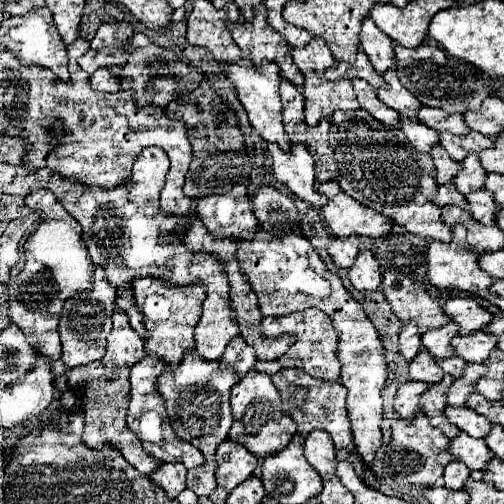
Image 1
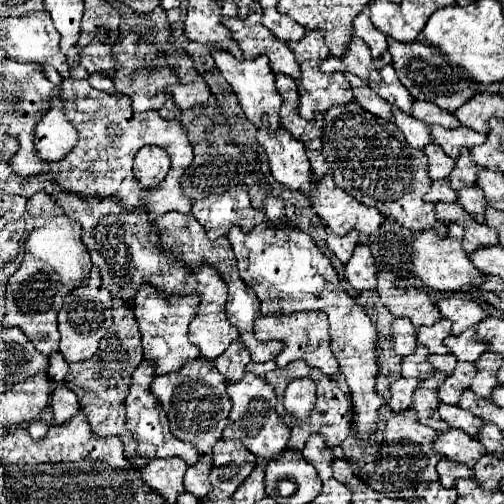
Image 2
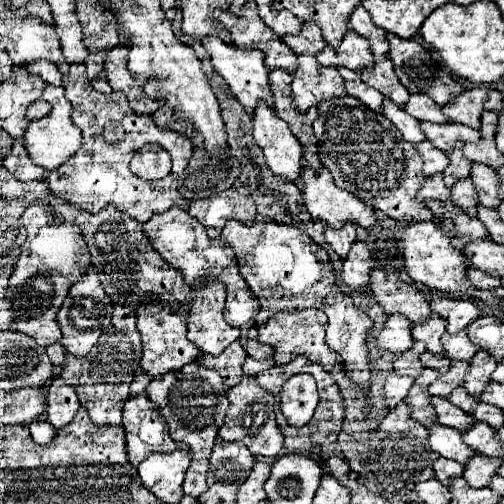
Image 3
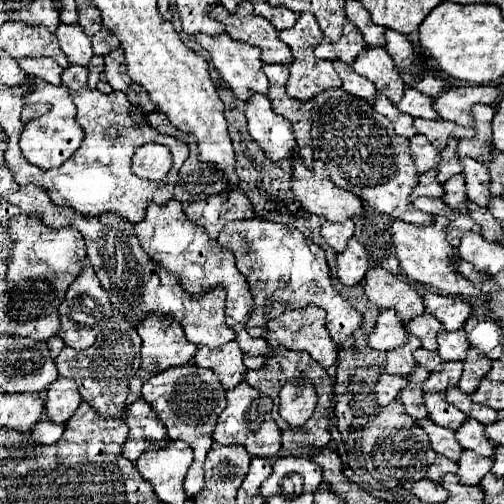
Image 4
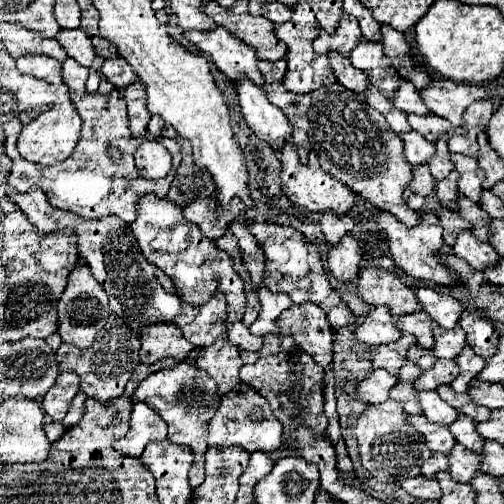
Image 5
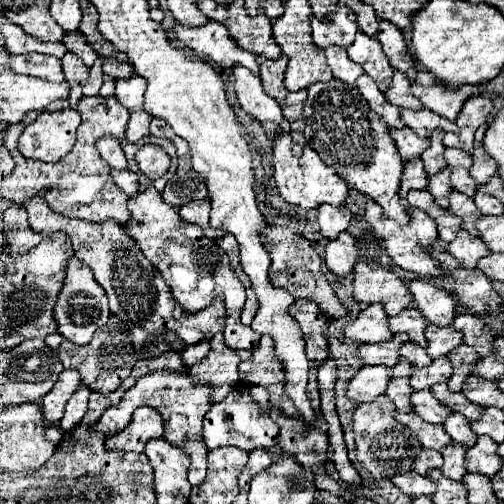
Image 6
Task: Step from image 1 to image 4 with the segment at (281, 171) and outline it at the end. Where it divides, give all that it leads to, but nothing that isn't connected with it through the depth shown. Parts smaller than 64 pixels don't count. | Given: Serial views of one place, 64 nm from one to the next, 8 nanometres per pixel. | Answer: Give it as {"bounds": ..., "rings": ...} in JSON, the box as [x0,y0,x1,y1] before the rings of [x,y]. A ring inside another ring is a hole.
{"bounds":[244,94,296,162],"rings":[[[252,94],[244,102],[244,116],[248,120],[250,136],[262,146],[272,162],[294,156],[296,140],[292,134],[292,124],[272,110],[268,96]]]}

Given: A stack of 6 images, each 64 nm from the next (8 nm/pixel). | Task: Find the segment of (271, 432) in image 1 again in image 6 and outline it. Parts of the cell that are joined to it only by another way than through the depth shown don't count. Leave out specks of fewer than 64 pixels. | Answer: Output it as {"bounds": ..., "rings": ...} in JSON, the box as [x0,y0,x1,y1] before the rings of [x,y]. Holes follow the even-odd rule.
{"bounds":[204,388,278,452],"rings":[[[234,388],[222,402],[208,410],[208,416],[204,418],[204,444],[208,450],[216,450],[222,446],[238,446],[242,450],[252,452],[254,448],[272,448],[278,442],[278,426],[270,420],[268,414],[260,412],[256,402],[250,398],[246,388]]]}

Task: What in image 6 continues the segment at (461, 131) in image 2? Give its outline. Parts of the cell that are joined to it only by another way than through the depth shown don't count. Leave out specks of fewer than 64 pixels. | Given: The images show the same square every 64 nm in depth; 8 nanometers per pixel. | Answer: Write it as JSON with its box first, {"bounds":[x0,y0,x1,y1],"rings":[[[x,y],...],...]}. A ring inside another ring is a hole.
{"bounds":[400,110,458,136],"rings":[[[400,110],[400,118],[406,126],[410,126],[418,136],[430,136],[432,130],[444,130],[444,132],[456,132],[458,126],[452,120],[444,120],[440,114],[432,110]]]}

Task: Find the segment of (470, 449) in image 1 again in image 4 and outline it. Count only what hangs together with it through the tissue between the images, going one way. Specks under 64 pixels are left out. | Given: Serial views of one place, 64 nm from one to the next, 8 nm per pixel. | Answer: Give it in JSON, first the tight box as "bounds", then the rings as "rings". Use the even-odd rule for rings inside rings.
{"bounds":[416,418,462,462],"rings":[[[428,418],[418,420],[416,424],[428,434],[430,446],[432,446],[432,450],[434,450],[436,454],[442,454],[442,456],[446,456],[446,458],[450,458],[450,460],[454,460],[454,462],[458,460],[462,448],[460,448],[460,444],[458,444],[456,436],[454,436],[454,430],[440,428],[438,424],[434,424],[434,422],[428,420]]]}

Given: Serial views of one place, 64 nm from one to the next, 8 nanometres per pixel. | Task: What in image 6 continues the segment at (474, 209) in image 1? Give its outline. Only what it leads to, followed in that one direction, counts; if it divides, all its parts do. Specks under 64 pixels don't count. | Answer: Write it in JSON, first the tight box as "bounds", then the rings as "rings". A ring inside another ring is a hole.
{"bounds":[428,168,452,208],"rings":[[[444,168],[442,172],[438,174],[432,174],[428,176],[428,192],[436,198],[436,202],[442,206],[442,208],[448,208],[448,198],[446,194],[452,190],[452,184],[450,184],[450,170]]]}

